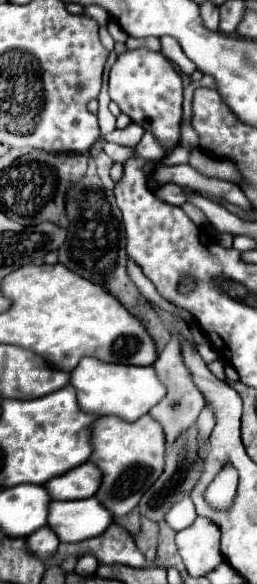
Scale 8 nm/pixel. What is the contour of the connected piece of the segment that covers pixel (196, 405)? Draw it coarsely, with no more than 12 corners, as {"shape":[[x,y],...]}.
{"shape":[[176,336],[154,366],[166,396],[150,410],[174,444],[206,406]]}

